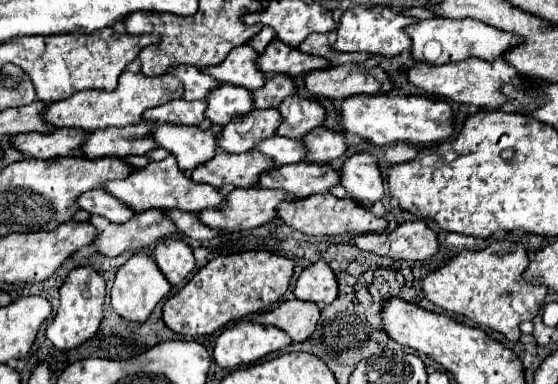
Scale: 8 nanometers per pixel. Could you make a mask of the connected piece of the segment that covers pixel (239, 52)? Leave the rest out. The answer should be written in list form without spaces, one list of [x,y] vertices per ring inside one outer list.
[[[238,46],[234,48],[222,64],[204,68],[206,74],[216,78],[222,84],[232,84],[232,86],[242,86],[250,92],[254,92],[258,86],[264,84],[264,74],[256,68],[254,58],[258,54],[250,46]]]

